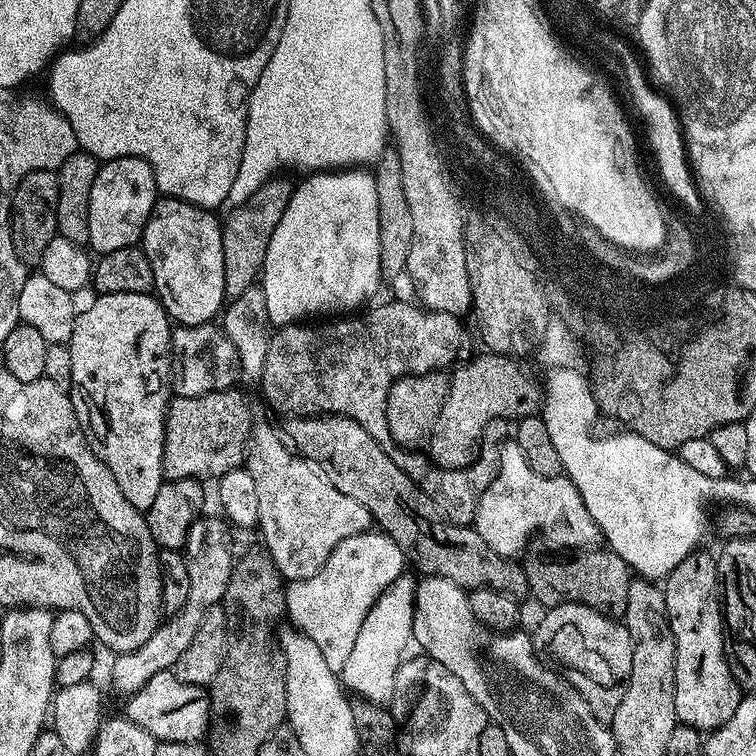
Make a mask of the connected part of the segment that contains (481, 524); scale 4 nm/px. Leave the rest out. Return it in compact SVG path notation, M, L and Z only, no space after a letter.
M508 442L500 449L500 465L496 477L486 486L476 507L474 527L476 533L498 554L516 558L527 549L533 539L532 532L544 528L547 524L564 524L568 532L576 535L577 545L592 546L597 543L598 529L590 518L582 502L582 494L573 486L567 476L542 478L534 474L515 442Z

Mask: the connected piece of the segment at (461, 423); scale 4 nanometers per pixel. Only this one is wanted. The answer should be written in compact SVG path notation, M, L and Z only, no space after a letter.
M483 354L469 368L457 367L455 370L430 372L427 376L404 378L392 385L388 405L388 425L392 439L401 448L415 450L428 457L441 468L466 468L476 461L484 438L486 426L492 420L515 422L535 416L542 408L542 388L535 384L515 359Z

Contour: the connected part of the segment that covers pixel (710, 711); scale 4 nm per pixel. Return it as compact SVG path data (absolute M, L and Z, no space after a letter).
M703 550L682 561L662 581L668 625L676 643L674 662L674 710L677 721L707 734L721 728L738 710L742 689L730 674L724 657L726 629L722 615L722 596L718 591L718 564Z

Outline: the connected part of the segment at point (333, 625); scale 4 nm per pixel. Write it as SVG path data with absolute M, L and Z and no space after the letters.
M369 530L346 538L330 554L326 566L322 566L314 578L293 580L284 589L287 619L296 631L310 638L310 642L322 650L326 666L337 674L343 673L350 659L358 630L362 630L362 622L366 622L366 614L370 614L370 606L378 602L390 582L406 572L402 549L395 546L384 548L385 541L376 540L375 535L375 531Z

